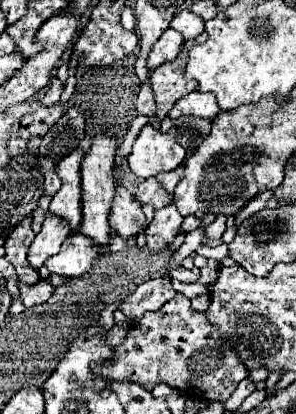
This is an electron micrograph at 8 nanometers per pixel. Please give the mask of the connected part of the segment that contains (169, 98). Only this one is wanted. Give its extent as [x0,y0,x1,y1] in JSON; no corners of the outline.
[151,34,207,120]

